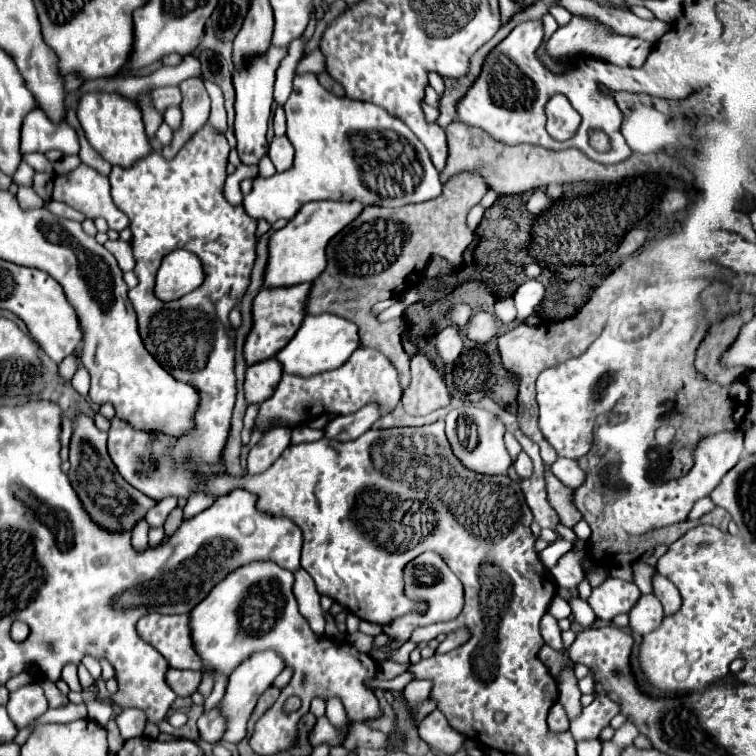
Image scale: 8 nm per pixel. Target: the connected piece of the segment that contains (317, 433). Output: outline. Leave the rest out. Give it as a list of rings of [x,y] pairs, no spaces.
[[[298,426],[298,428],[292,430],[292,440],[290,440],[290,444],[296,446],[296,444],[300,444],[300,442],[314,442],[314,440],[320,440],[322,436],[324,436],[322,430],[312,430],[312,428],[308,428],[308,426]]]

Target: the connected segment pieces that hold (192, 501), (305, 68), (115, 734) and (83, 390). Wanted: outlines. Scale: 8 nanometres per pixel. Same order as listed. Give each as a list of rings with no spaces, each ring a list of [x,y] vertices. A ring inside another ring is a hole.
[[[196,492],[188,498],[188,504],[184,506],[184,520],[190,520],[190,516],[196,516],[200,514],[204,508],[212,506],[214,502],[214,496],[208,496],[204,492]]]
[[[316,48],[310,56],[304,56],[304,58],[300,60],[296,72],[314,72],[314,74],[324,72],[324,56],[320,54],[320,50]]]
[[[114,718],[106,724],[106,732],[108,732],[110,752],[112,752],[112,754],[116,754],[116,752],[118,752],[118,748],[122,748],[124,740],[122,740],[122,736],[120,736],[120,730],[118,730],[118,726],[116,726],[116,720],[114,720]]]
[[[80,366],[80,368],[76,370],[76,374],[74,374],[74,378],[72,378],[72,386],[74,386],[74,390],[76,390],[82,398],[86,398],[86,396],[88,396],[90,376],[88,376],[88,372],[86,372],[86,368],[84,368],[84,366]]]

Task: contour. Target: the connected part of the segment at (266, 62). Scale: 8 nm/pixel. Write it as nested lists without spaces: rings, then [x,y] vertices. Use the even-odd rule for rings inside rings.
[[[270,46],[264,56],[252,56],[244,68],[236,68],[232,72],[232,84],[235,90],[235,120],[234,133],[237,140],[237,152],[244,164],[258,164],[258,160],[268,152],[266,133],[270,106],[272,106],[272,90],[274,90],[274,76],[278,70],[280,60],[286,56],[286,48]]]

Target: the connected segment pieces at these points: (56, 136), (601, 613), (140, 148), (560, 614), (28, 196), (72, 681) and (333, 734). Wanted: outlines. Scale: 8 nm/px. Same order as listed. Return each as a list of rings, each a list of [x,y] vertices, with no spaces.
[[[40,108],[32,110],[22,124],[22,154],[28,152],[48,152],[48,150],[62,150],[64,154],[78,154],[78,132],[68,124],[68,120],[60,120],[60,122],[52,122]]]
[[[608,578],[598,588],[592,590],[588,598],[590,608],[600,620],[612,620],[616,614],[626,614],[638,602],[640,590],[634,582],[624,582],[618,578]]]
[[[104,92],[84,94],[78,104],[78,120],[90,146],[112,166],[130,168],[132,164],[136,164],[152,152],[150,138],[144,132],[142,112],[134,100],[126,100],[122,96]]]
[[[558,596],[552,599],[548,612],[557,620],[568,618],[572,613],[569,604]]]
[[[18,188],[18,204],[24,210],[32,210],[32,208],[42,208],[44,200],[32,188]]]
[[[66,664],[63,667],[62,680],[70,686],[70,690],[82,692],[82,686],[80,686],[80,682],[78,682],[78,674],[76,674],[76,666],[74,666],[74,664]]]
[[[326,716],[318,718],[318,722],[316,722],[314,728],[310,730],[310,742],[312,742],[312,748],[316,748],[316,746],[322,744],[322,742],[330,742],[330,744],[336,746],[336,744],[342,744],[342,740],[344,740],[344,732],[336,730],[336,728],[328,722]]]

